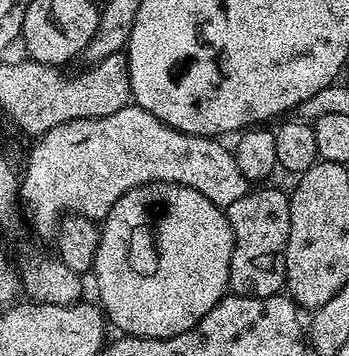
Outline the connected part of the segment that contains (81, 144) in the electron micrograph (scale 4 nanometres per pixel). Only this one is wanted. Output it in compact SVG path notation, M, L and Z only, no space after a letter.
M128 103L121 111L113 111L113 115L105 115L101 119L63 121L32 144L35 146L27 157L27 166L21 169L19 179L22 212L29 218L29 225L41 236L50 238L64 217L74 215L102 222L121 195L153 183L193 187L193 191L201 191L209 203L220 207L232 205L249 191L249 183L237 167L234 152L228 146L226 149L221 142L213 137L198 137L177 131L134 103Z

